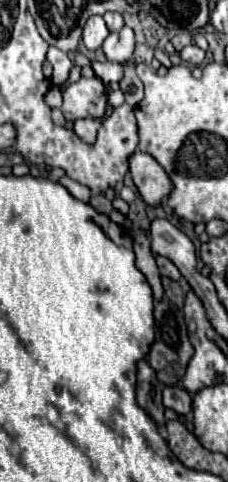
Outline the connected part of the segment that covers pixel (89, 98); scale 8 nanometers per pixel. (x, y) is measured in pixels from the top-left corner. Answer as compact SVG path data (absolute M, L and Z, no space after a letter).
M96 76L81 77L76 84L64 90L62 114L66 120L76 118L102 118L108 104L108 94L104 84Z

